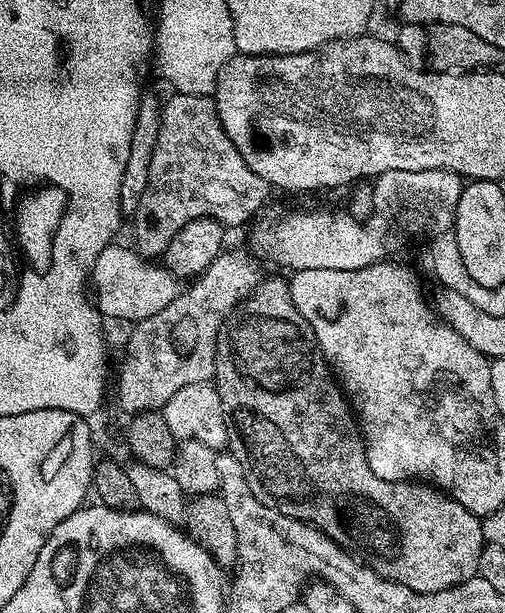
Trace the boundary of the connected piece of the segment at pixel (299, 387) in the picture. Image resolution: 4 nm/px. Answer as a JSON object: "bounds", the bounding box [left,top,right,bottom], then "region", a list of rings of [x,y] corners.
{"bounds":[214,277,485,594],"region":[[[265,277],[260,285],[252,291],[252,295],[240,303],[234,317],[221,330],[220,336],[216,340],[214,385],[222,400],[224,422],[228,425],[227,449],[238,460],[238,464],[242,464],[244,474],[250,483],[250,492],[254,492],[254,496],[258,496],[258,500],[262,500],[262,504],[316,527],[327,538],[334,540],[339,546],[343,546],[345,550],[363,556],[367,565],[371,566],[374,572],[381,574],[383,578],[389,578],[391,582],[402,584],[419,594],[433,594],[449,590],[451,586],[457,586],[479,575],[478,556],[482,556],[485,541],[482,536],[480,519],[475,514],[466,512],[466,508],[462,508],[462,504],[458,504],[458,500],[454,500],[443,490],[437,490],[435,486],[417,481],[391,482],[382,480],[378,476],[374,476],[374,472],[370,472],[370,464],[366,460],[364,436],[360,433],[356,415],[344,391],[340,389],[328,363],[324,361],[324,353],[316,345],[316,337],[310,324],[306,324],[306,320],[302,320],[302,312],[298,312],[298,308],[294,308],[294,300],[290,296],[290,288],[285,279]]]}

